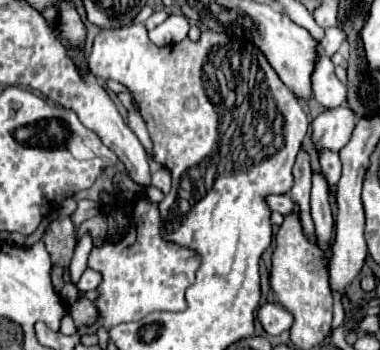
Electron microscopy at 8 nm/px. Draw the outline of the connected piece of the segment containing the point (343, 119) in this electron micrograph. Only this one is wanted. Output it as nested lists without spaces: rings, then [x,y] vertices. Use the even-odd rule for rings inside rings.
[[[338,106],[338,110],[324,110],[312,122],[312,138],[318,148],[328,148],[340,152],[352,136],[356,126],[356,114],[350,106]]]

